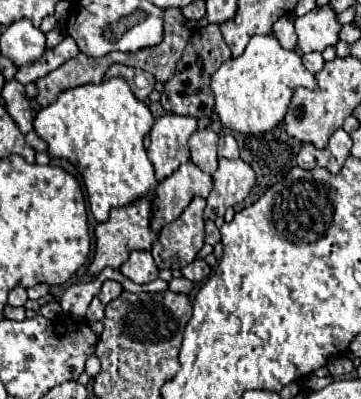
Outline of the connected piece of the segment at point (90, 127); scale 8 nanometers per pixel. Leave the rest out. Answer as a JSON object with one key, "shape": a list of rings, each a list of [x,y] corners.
{"shape":[[[110,78],[102,84],[84,84],[64,90],[54,104],[42,108],[34,120],[34,130],[48,144],[50,158],[64,158],[82,174],[88,202],[98,222],[108,220],[110,208],[124,208],[144,198],[154,186],[154,168],[144,150],[144,136],[154,118],[140,102],[124,78]]]}

